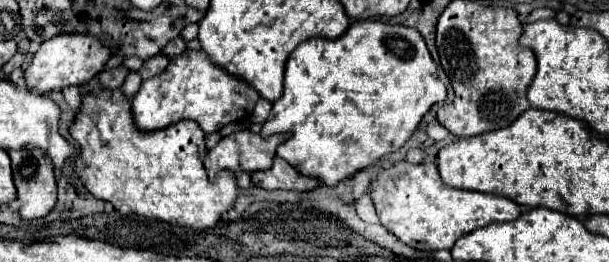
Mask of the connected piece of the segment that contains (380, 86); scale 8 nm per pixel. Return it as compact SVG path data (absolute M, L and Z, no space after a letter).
M359 20L335 40L309 38L291 52L285 66L283 96L273 102L269 120L261 128L261 136L291 132L291 138L277 148L277 156L287 160L301 174L315 176L321 184L335 186L343 178L371 166L385 154L399 150L429 108L445 98L447 88L437 78L437 66L423 36L415 28L385 24L379 20Z

